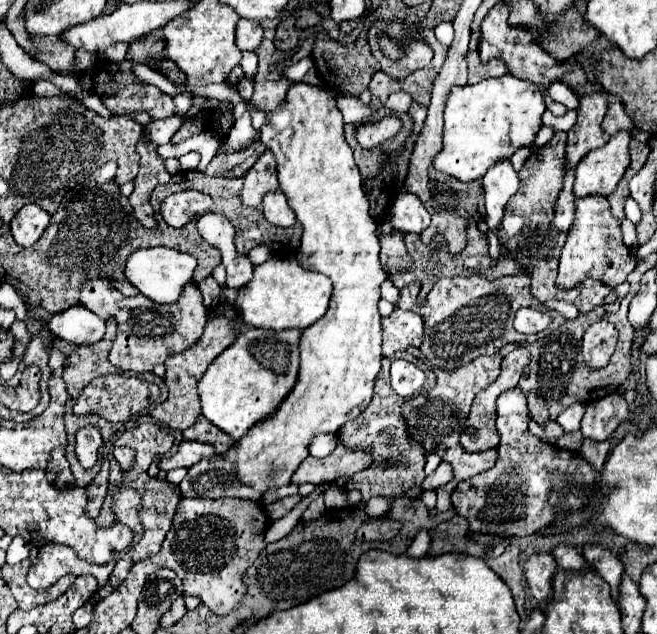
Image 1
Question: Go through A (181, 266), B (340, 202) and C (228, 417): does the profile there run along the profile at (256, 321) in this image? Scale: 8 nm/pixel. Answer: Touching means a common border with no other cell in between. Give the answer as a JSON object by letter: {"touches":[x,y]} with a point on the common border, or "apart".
{"A":"apart","B":{"touches":[331,289]},"C":{"touches":[274,330]}}

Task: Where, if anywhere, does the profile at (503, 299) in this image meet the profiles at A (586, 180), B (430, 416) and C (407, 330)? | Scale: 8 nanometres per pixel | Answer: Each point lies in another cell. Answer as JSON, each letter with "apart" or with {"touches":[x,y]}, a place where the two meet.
{"A":"apart","B":{"touches":[475,359]},"C":{"touches":[420,317]}}

